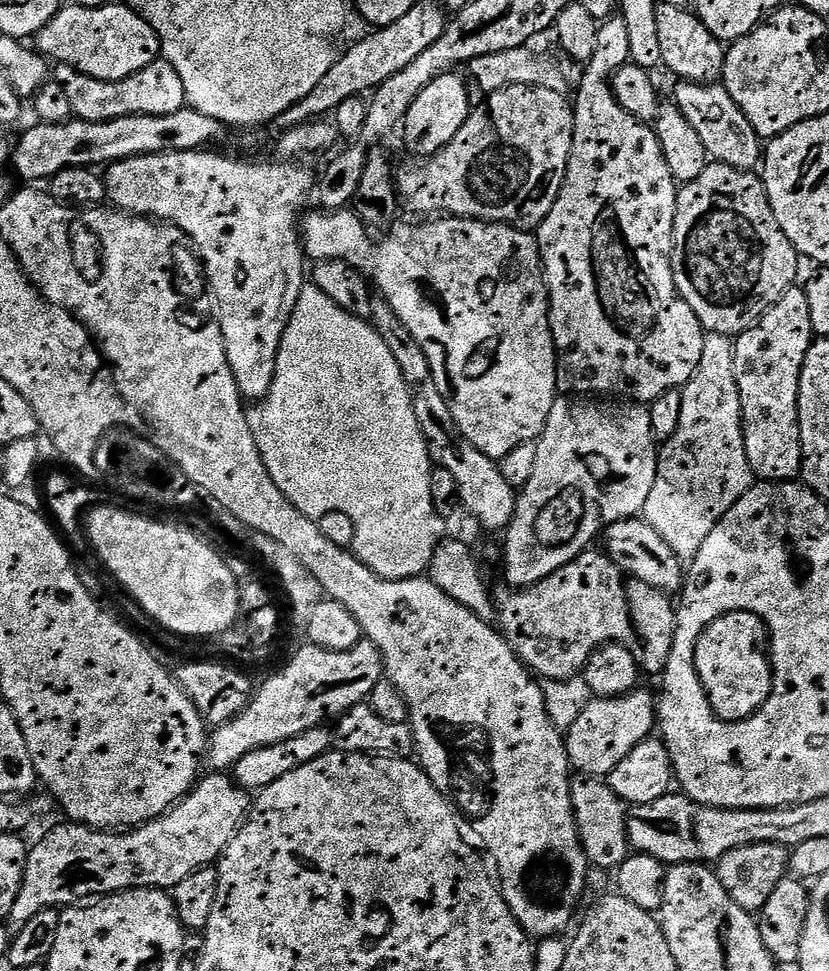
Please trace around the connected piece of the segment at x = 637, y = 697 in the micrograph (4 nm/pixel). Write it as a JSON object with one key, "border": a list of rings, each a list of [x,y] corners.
{"border":[[[637,690],[619,698],[593,698],[566,732],[571,767],[585,776],[606,778],[626,754],[653,735],[657,724],[658,704],[648,692]]]}

